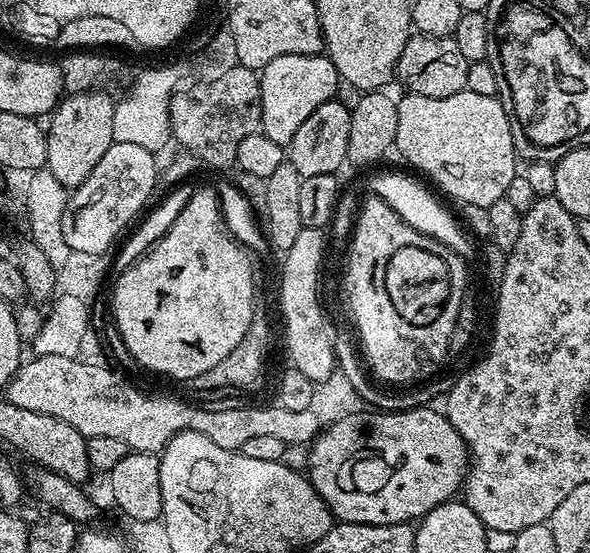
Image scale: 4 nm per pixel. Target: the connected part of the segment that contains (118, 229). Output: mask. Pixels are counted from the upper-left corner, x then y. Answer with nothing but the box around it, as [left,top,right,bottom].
[62,141,160,256]

